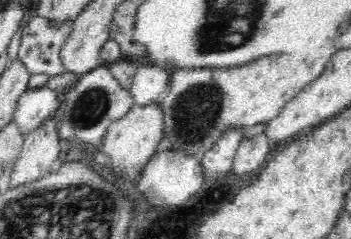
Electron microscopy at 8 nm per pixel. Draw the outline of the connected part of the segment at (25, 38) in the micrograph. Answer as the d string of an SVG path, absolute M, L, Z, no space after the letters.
M32 16L26 24L21 24L20 47L17 59L28 73L46 73L56 76L62 70L58 59L58 46L67 36L68 23L54 27L46 19Z

